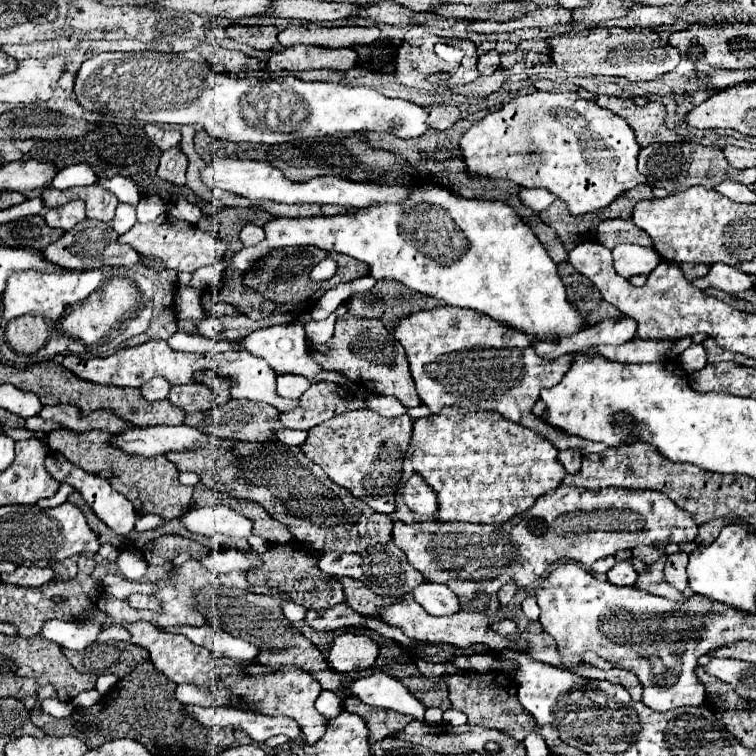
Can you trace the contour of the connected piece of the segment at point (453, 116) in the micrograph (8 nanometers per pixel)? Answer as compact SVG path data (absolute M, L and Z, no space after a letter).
M441 105L441 107L433 107L429 111L429 127L435 127L435 129L447 129L451 127L455 121L459 119L459 109L457 107L447 107L447 105Z

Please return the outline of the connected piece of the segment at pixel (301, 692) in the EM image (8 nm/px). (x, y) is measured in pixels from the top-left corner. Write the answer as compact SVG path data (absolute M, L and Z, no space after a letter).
M135 621L123 625L131 639L129 643L139 645L149 651L151 663L173 683L193 683L201 687L203 691L211 689L213 681L223 681L223 685L229 689L231 703L247 705L249 709L263 713L263 715L287 715L295 719L301 727L303 739L309 745L315 745L327 731L329 719L323 717L315 709L315 699L321 693L321 685L317 679L313 679L305 669L299 669L297 665L281 665L281 667L267 667L257 661L233 661L227 657L213 655L211 651L193 645L183 635L169 635L163 629L151 625L149 621Z

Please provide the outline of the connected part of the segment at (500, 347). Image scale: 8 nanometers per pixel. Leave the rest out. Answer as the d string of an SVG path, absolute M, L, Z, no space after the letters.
M449 305L405 317L405 321L395 327L393 335L405 347L409 371L423 405L433 413L439 413L443 407L495 409L505 419L545 435L559 451L577 449L581 453L603 453L607 449L603 443L567 437L567 433L551 429L551 425L531 413L531 407L539 399L539 391L563 379L575 359L573 355L547 361L535 353L525 333L503 327L495 319L473 309Z

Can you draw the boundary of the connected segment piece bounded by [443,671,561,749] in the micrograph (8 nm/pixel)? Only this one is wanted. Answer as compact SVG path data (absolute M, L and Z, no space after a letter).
M457 671L453 675L443 675L445 683L449 687L449 701L453 705L453 709L463 711L467 715L467 725L483 725L489 729L497 729L507 733L509 737L523 741L525 733L529 731L537 731L549 745L549 749L553 749L555 745L559 745L559 733L551 727L551 725L543 725L539 727L537 721L531 717L531 713L527 713L517 699L515 687L511 683L515 683L515 679L507 673L501 671Z

